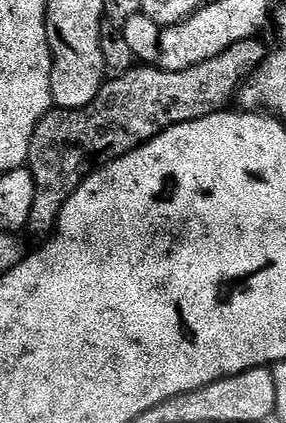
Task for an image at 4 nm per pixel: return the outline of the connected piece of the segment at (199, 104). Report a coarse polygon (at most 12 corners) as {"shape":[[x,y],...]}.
{"shape":[[250,38],[169,72],[134,66],[35,126],[28,231],[103,164],[220,112],[265,61]]}

